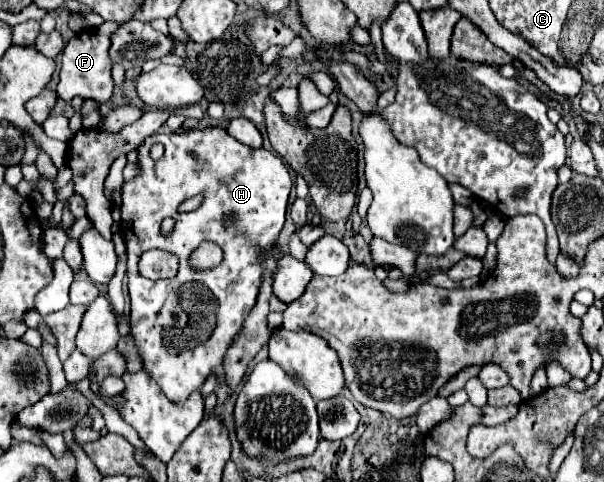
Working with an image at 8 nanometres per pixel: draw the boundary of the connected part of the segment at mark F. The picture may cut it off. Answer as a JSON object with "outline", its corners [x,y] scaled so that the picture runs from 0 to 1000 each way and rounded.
{"outline":[[[171,48],[157,60],[141,60],[127,68],[121,81],[114,81],[111,98],[101,110],[101,151],[98,151],[98,176],[94,193],[104,210],[118,210],[124,197],[151,201],[161,210],[180,210],[187,197],[187,164],[184,164],[184,135],[177,122],[177,98],[180,77],[194,60],[190,48]]]}

